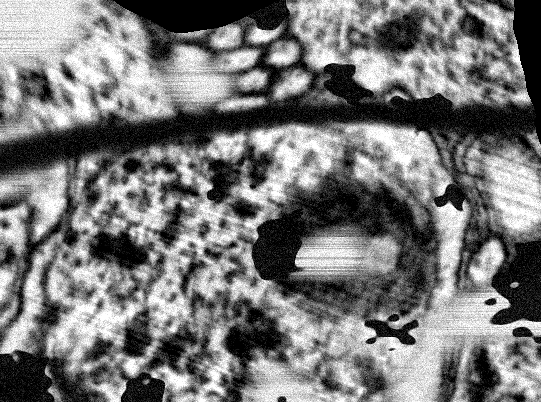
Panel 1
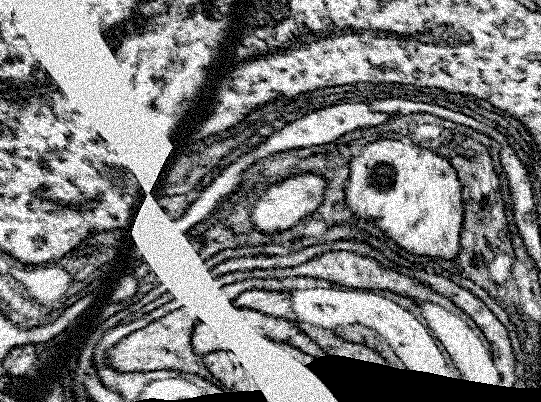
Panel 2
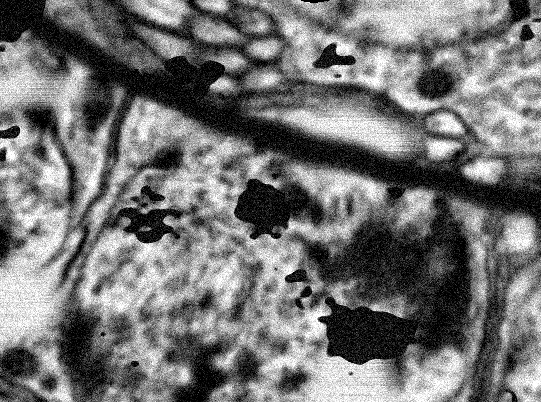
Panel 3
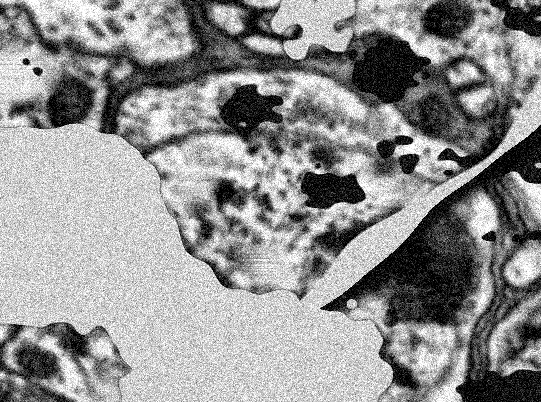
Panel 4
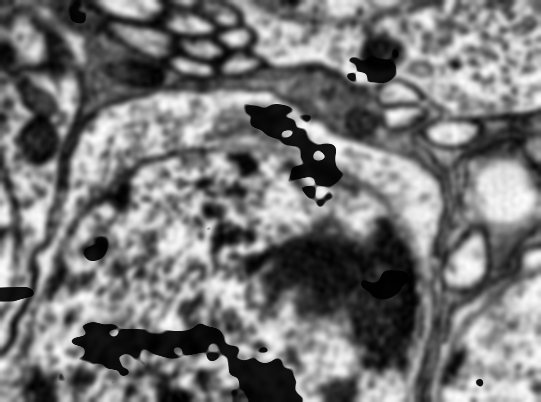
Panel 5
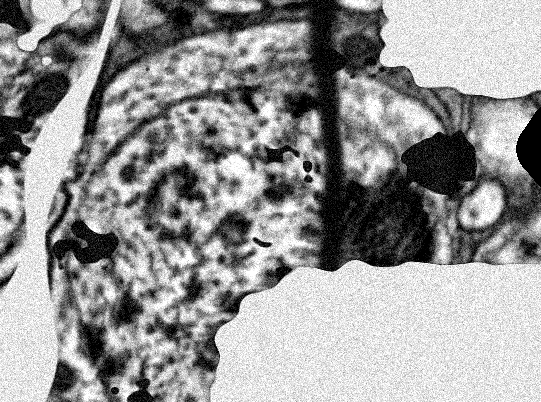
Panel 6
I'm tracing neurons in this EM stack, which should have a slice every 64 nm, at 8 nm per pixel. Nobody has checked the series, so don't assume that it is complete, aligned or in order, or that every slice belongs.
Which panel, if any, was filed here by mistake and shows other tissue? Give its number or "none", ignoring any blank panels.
2

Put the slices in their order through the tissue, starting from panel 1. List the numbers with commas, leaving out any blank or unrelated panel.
1, 4, 6, 5, 3

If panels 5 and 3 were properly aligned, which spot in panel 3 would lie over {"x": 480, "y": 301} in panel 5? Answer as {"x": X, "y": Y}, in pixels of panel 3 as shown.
{"x": 538, "y": 277}

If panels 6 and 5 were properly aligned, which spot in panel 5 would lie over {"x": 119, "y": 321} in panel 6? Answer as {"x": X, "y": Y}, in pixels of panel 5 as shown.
{"x": 69, "y": 385}

